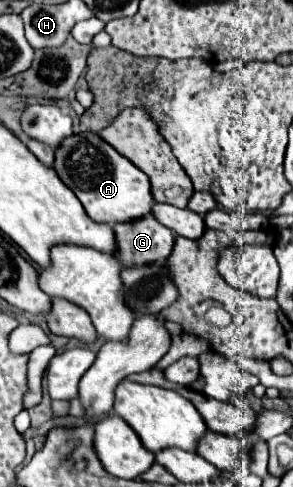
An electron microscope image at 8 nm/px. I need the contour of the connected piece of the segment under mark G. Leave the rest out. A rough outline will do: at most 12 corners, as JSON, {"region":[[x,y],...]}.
{"region":[[152,215],[114,225],[126,267],[166,261],[174,233]]}

